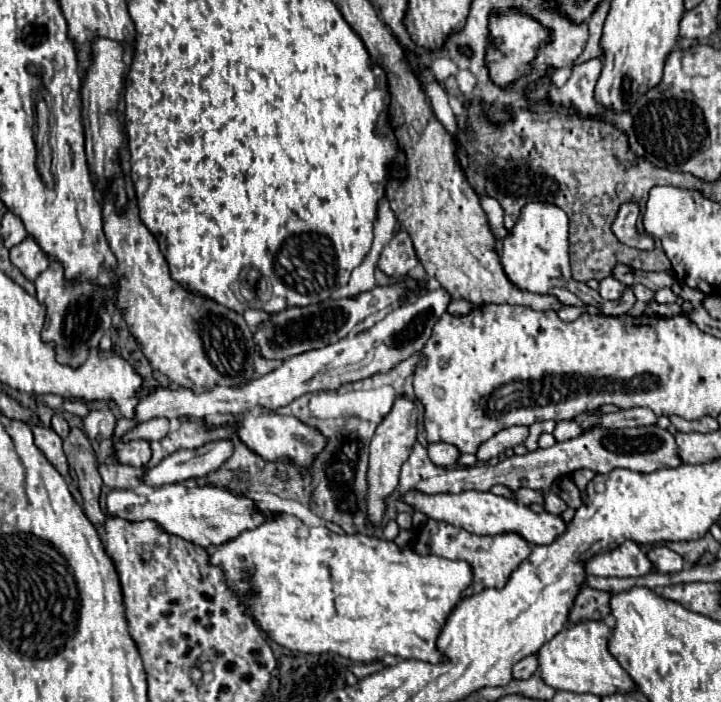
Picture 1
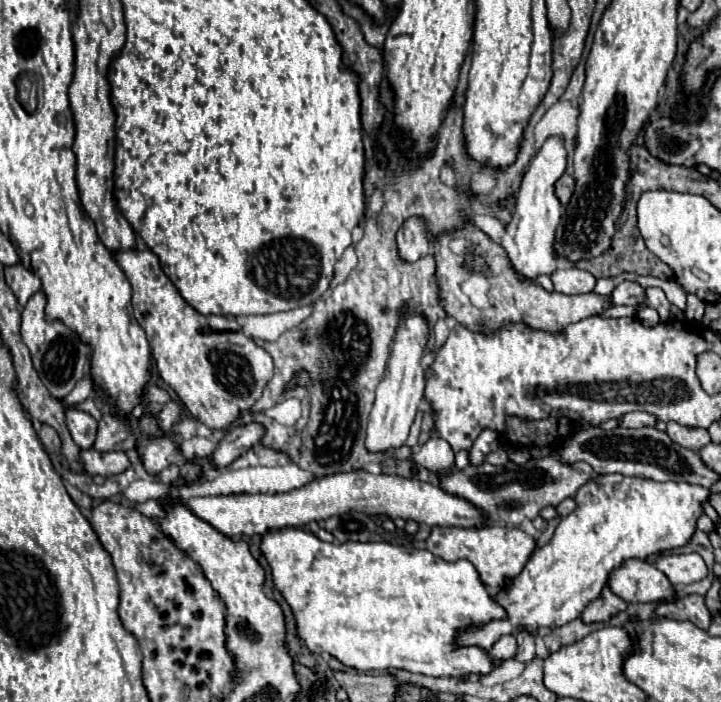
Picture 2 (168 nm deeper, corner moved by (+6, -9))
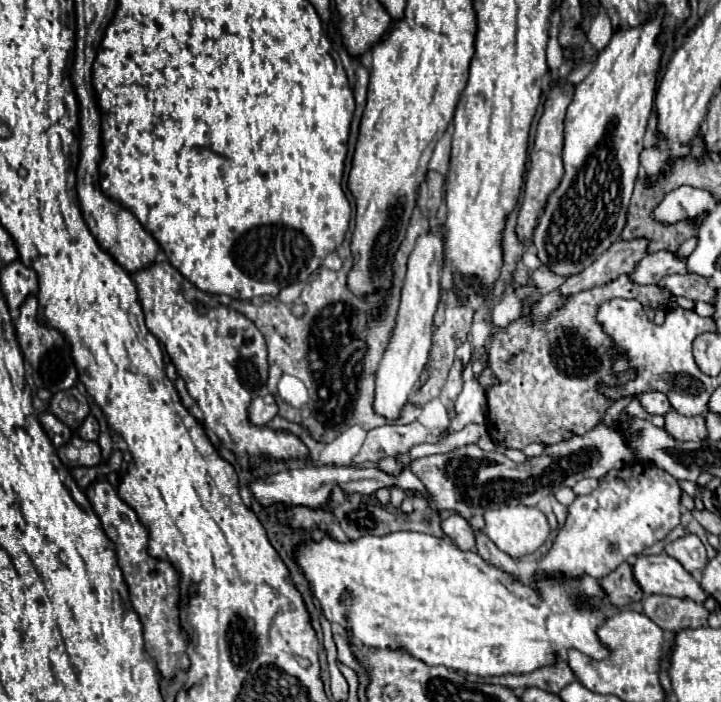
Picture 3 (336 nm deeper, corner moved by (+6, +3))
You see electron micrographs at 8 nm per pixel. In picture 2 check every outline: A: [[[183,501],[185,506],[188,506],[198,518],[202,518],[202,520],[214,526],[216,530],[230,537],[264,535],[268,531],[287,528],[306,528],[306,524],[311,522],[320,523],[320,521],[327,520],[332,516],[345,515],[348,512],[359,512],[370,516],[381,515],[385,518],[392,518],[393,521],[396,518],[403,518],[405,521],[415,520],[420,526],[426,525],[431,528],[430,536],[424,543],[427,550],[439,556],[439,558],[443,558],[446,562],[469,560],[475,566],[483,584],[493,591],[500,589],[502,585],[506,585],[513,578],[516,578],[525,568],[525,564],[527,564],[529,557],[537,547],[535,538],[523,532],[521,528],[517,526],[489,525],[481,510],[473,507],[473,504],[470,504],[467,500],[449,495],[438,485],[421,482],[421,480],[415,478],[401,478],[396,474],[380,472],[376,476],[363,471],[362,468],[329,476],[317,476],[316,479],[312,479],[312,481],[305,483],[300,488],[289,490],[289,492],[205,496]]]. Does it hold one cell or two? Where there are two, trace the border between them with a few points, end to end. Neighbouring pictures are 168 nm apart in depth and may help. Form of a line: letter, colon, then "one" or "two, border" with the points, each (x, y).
A: two, border (488, 524), (471, 527), (434, 525), (431, 528)

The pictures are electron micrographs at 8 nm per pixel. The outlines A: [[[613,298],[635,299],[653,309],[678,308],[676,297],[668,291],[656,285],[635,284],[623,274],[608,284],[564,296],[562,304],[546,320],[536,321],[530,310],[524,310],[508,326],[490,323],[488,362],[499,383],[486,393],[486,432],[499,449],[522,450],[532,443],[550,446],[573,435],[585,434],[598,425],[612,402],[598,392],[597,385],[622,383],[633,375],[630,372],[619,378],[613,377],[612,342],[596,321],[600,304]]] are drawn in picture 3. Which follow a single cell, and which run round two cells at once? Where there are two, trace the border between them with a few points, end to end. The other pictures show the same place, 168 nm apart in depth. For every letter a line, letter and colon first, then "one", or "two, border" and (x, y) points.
A: one

